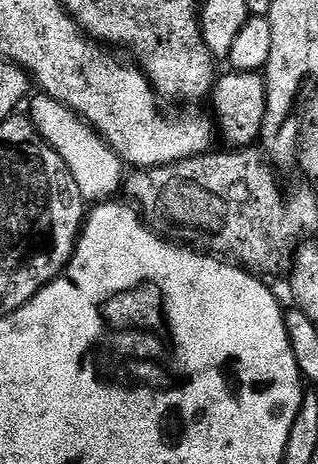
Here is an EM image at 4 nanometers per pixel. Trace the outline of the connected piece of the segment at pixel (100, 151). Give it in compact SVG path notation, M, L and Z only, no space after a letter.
M38 95L34 102L29 102L28 116L38 129L43 141L50 145L68 167L80 195L86 203L105 203L115 196L114 192L124 185L124 162L114 154L112 146L95 133L79 114L69 109L64 103L45 95Z

